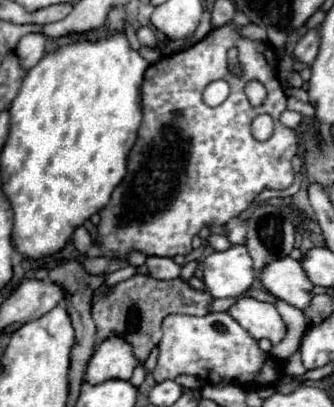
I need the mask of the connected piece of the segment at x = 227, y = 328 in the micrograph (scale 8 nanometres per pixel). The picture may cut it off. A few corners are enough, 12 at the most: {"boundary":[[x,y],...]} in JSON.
{"boundary":[[229,313],[169,315],[153,377],[275,385],[279,363]]}

